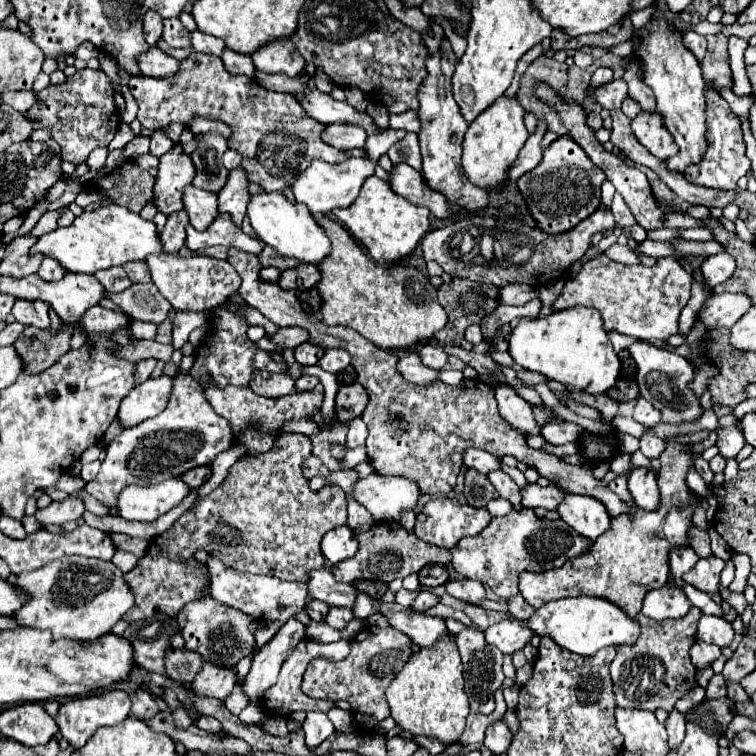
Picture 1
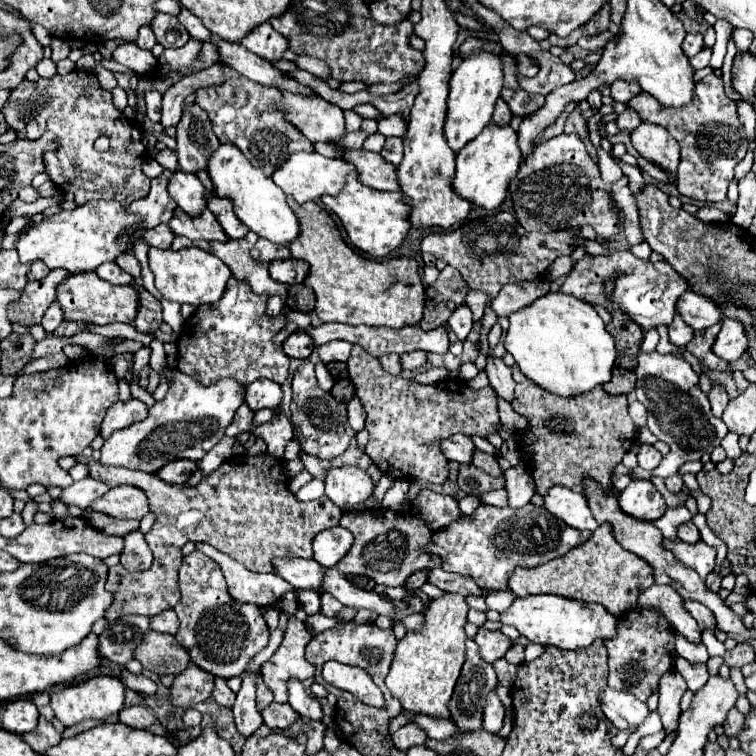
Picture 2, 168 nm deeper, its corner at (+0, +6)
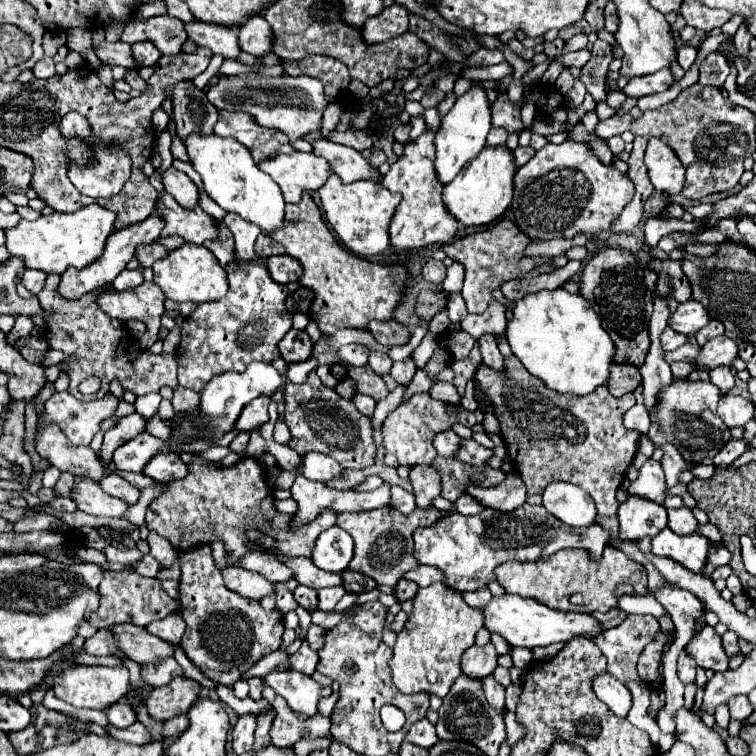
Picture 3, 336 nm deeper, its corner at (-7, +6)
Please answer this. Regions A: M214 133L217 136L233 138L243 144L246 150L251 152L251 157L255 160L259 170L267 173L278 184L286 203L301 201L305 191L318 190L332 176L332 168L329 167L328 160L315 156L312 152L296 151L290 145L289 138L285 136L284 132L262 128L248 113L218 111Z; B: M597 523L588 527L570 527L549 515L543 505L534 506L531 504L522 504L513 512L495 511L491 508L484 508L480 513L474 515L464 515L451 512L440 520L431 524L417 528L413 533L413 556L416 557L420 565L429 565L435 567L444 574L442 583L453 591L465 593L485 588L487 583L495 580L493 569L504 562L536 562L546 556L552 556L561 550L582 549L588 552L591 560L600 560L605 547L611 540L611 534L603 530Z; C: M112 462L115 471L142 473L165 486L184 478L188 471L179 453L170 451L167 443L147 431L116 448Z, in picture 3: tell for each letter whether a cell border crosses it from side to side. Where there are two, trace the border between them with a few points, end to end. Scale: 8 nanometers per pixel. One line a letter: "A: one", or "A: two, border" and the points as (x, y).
A: two, border (296, 151), (287, 154), (277, 154), (272, 158), (265, 158), (256, 163)
B: one
C: two, border (170, 451), (161, 451), (156, 454), (143, 467), (142, 473)

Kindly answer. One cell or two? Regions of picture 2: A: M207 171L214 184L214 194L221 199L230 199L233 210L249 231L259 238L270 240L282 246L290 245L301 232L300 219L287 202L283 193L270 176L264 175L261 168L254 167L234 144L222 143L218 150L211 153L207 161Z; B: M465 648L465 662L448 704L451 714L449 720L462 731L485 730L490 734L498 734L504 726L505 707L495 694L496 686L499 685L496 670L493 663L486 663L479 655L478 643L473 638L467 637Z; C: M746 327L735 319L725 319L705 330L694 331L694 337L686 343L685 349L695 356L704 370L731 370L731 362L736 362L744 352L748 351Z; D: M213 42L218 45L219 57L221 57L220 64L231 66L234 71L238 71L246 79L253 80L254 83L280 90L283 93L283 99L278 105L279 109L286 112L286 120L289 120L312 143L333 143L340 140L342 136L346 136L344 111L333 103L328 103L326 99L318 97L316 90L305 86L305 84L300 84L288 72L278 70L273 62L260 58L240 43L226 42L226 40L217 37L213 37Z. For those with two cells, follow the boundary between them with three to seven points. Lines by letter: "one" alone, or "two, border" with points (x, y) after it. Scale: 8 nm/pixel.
A: one
B: two, border (494, 691), (485, 698), (481, 717), (481, 729)
C: two, border (721, 323), (714, 337), (712, 350), (715, 355), (730, 362)
D: two, border (282, 92), (289, 91), (294, 94), (317, 97)

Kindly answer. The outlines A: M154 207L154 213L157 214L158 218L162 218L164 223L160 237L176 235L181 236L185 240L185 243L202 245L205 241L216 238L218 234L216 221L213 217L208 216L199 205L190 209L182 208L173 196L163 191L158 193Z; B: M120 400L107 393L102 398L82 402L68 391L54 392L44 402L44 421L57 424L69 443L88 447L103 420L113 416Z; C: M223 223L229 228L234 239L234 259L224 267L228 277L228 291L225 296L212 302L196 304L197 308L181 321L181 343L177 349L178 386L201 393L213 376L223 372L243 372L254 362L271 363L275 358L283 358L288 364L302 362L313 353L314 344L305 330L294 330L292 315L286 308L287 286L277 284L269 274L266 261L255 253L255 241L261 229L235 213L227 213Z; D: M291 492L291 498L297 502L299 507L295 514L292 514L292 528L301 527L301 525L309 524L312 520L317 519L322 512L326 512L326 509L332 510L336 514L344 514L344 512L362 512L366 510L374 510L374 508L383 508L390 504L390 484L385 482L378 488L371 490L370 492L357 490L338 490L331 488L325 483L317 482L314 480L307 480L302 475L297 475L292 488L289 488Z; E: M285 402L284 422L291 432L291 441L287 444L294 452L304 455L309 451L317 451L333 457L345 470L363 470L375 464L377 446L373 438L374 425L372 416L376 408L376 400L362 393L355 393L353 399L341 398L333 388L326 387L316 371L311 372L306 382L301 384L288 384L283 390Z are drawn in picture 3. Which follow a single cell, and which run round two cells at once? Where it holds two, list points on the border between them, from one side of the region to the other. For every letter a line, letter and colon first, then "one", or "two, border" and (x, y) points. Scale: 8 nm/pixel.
A: one
B: one
C: two, border (291, 327), (282, 336), (277, 345), (280, 357)
D: one
E: two, border (352, 399), (351, 401), (354, 406), (362, 414), (371, 417)

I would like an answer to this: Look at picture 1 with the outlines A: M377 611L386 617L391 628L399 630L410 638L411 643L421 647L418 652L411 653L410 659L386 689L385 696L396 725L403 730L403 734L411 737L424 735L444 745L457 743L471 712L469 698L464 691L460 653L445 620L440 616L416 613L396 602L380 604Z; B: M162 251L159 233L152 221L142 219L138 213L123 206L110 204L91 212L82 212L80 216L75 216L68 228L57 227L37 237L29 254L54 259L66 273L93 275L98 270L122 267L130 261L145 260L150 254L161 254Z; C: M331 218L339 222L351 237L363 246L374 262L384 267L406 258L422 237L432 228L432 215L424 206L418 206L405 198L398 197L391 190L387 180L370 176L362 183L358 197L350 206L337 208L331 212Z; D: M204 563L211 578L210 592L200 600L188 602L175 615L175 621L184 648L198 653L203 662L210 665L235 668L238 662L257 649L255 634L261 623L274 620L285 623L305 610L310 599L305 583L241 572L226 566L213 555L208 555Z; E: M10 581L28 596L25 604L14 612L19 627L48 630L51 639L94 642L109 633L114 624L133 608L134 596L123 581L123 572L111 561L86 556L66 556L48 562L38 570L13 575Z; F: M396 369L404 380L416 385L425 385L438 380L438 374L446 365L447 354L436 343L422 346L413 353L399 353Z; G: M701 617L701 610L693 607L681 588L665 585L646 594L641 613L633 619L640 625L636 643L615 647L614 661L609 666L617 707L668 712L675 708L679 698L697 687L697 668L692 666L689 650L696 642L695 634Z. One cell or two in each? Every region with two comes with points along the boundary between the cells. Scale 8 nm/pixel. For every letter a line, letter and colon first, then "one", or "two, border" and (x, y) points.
A: two, border (452, 637), (442, 635), (431, 645), (421, 647)
B: one
C: one
D: two, border (210, 590), (210, 593), (222, 603), (231, 605), (253, 616), (260, 623)
E: one
F: two, border (417, 351), (418, 359), (424, 365), (438, 371)
G: two, border (692, 606), (684, 617), (676, 619), (659, 620), (641, 613)

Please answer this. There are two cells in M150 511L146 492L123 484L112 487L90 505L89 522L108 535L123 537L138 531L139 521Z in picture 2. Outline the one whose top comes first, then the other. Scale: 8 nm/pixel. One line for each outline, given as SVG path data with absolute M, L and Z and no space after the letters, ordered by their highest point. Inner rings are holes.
M123 484L112 487L104 496L90 505L90 510L104 512L118 519L142 520L150 511L146 492L141 488Z
M88 510L89 522L92 526L105 532L108 535L115 535L123 537L125 534L138 531L139 521L134 519L118 519L104 512L95 512Z

